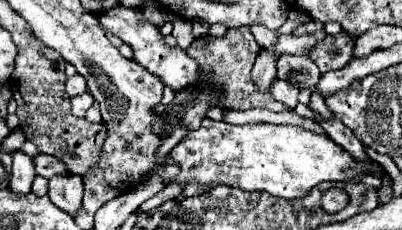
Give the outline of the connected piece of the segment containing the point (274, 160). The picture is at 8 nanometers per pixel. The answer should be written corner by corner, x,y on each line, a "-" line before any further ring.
201,121
197,131
191,131
187,139
183,139
173,151
171,159
179,163
181,173
175,181
197,181
205,185
229,185
245,191
267,191
273,197
283,199
303,199
309,195
313,187
323,181
357,181
357,177
371,173
367,163
355,161
343,147
333,143
325,135
317,135
303,127
289,125
271,125
271,123
255,123
255,125
227,125
223,121

